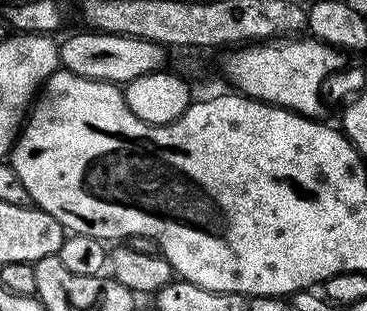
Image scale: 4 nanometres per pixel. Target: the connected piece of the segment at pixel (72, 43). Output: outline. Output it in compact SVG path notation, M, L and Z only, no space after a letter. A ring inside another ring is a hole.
M83 29L83 34L70 34L66 39L61 39L58 48L58 60L61 69L72 72L76 76L84 76L88 80L100 80L125 84L136 80L136 76L153 74L167 64L167 47L152 40L129 38L119 34L100 34L96 30Z

